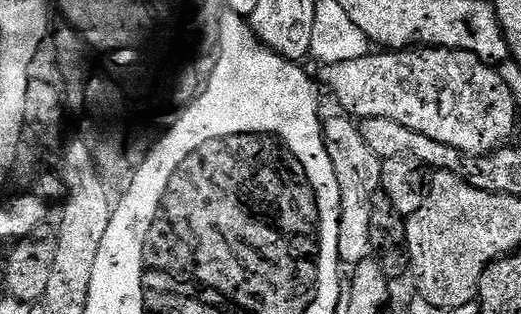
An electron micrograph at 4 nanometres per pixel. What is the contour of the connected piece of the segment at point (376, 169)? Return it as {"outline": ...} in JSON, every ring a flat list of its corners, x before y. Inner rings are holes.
{"outline":[[327,116,324,121,326,150,334,164,336,177,340,183,342,196,342,218,340,219,340,251,338,260,343,266,357,267,371,256,370,224,372,223,372,203,374,196,382,188,383,158,368,147,361,128,349,116]]}

